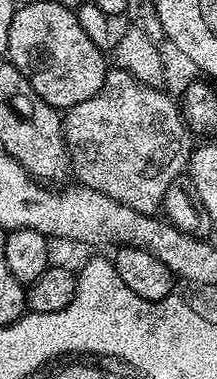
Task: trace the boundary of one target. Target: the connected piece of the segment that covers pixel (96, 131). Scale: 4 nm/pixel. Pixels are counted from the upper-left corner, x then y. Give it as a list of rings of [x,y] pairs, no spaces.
[[[117,67],[108,71],[102,90],[94,98],[86,98],[86,102],[78,102],[78,106],[63,113],[62,133],[71,175],[76,175],[83,187],[106,194],[147,216],[161,211],[167,188],[181,179],[190,155],[190,129],[180,115],[177,101],[173,97],[171,100],[164,90],[138,83],[129,72]]]

